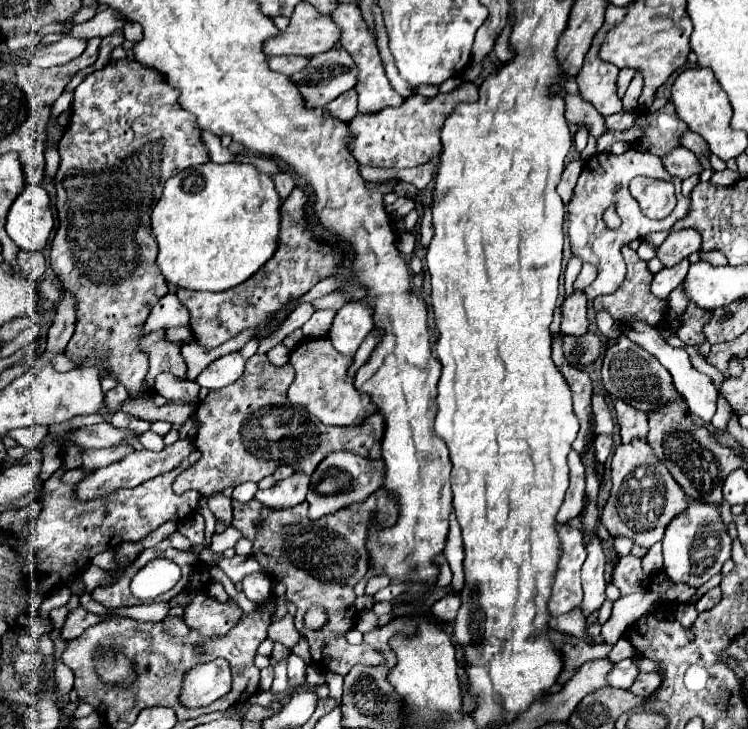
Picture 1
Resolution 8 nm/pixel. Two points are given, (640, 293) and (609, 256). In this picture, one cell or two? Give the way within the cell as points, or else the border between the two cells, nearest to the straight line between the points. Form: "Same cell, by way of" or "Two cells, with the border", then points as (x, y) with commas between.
Two cells, with the border (593, 301), (598, 296), (612, 294), (624, 283), (627, 266), (623, 261), (621, 249), (623, 245), (628, 245)

